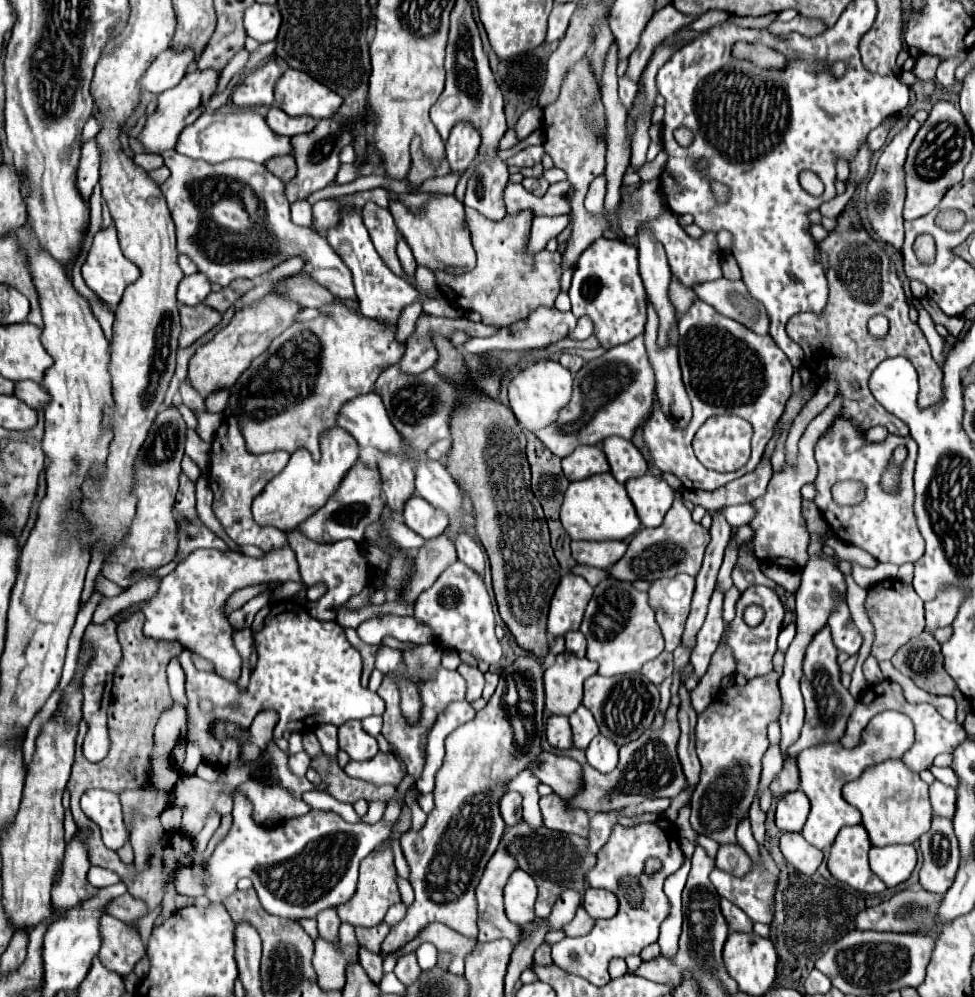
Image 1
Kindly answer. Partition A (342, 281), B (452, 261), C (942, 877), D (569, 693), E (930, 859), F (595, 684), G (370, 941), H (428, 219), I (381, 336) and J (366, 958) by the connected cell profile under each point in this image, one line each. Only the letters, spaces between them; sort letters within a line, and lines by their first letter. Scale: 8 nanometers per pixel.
A
B H
C E
D
F
G
I
J

